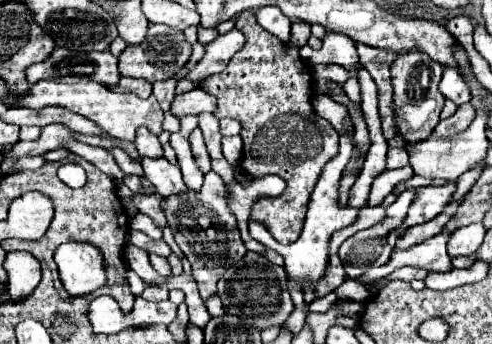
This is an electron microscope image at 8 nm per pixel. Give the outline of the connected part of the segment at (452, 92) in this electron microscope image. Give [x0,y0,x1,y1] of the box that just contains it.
[439,67,471,105]

